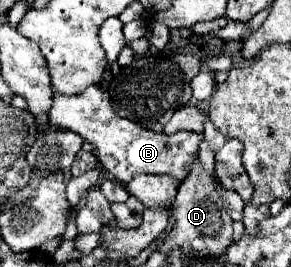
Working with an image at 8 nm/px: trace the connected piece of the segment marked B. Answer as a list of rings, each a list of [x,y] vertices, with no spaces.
[[[91,86],[79,96],[61,96],[55,92],[49,120],[53,126],[73,130],[83,136],[83,140],[95,144],[103,168],[121,182],[129,182],[137,174],[169,174],[181,182],[185,172],[189,172],[189,160],[197,156],[201,144],[201,134],[197,132],[175,132],[169,136],[163,132],[147,130],[139,122],[117,116],[111,108],[109,94],[99,86]]]

